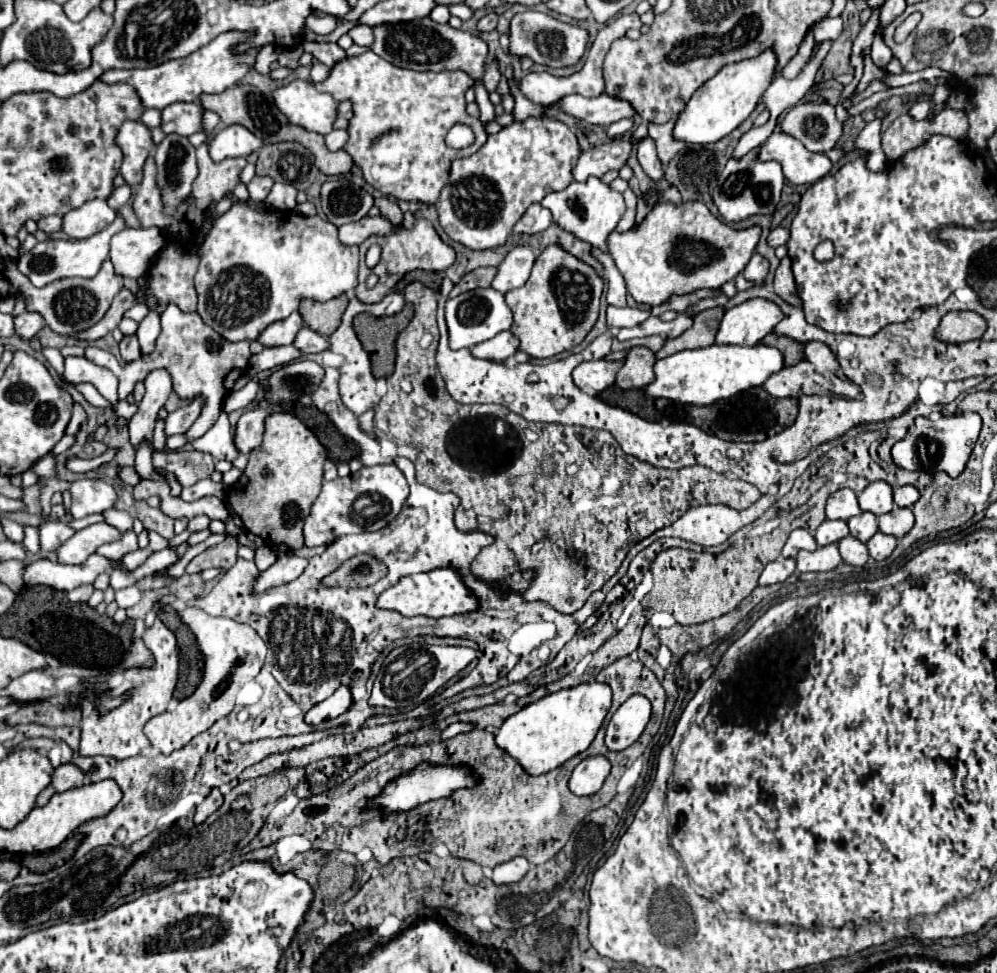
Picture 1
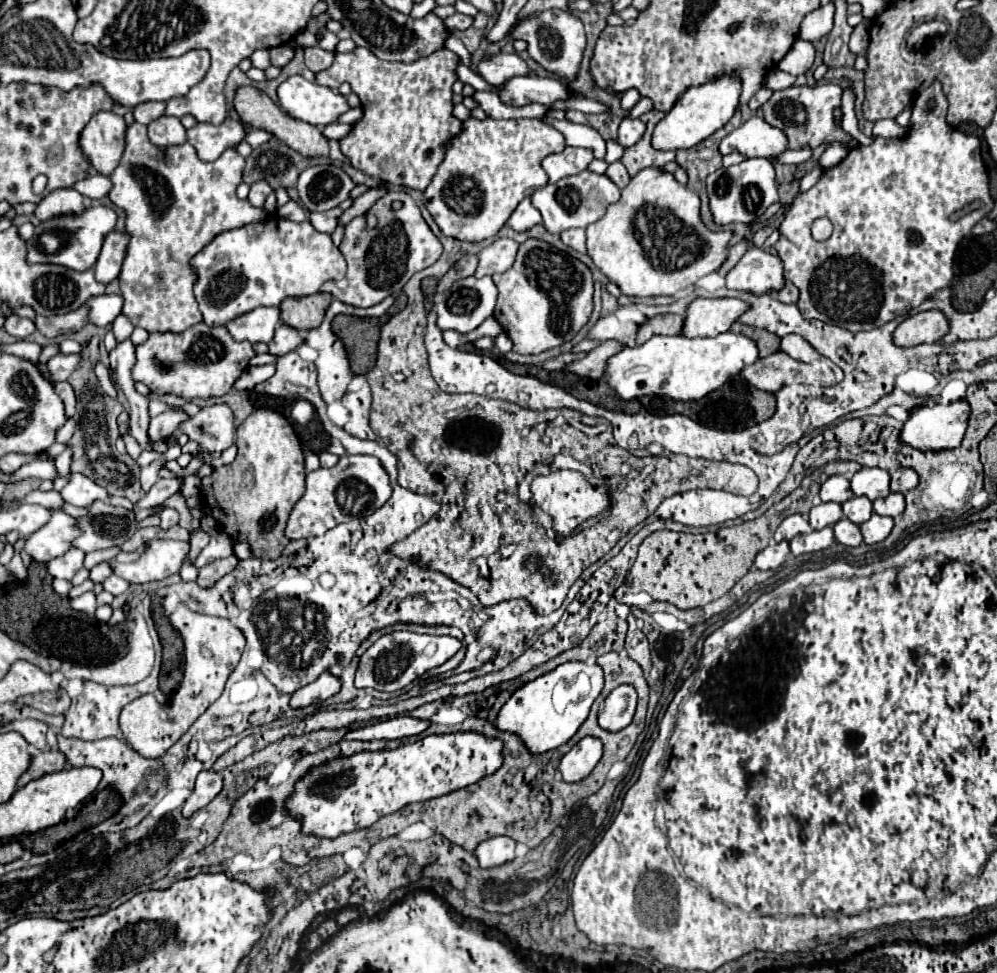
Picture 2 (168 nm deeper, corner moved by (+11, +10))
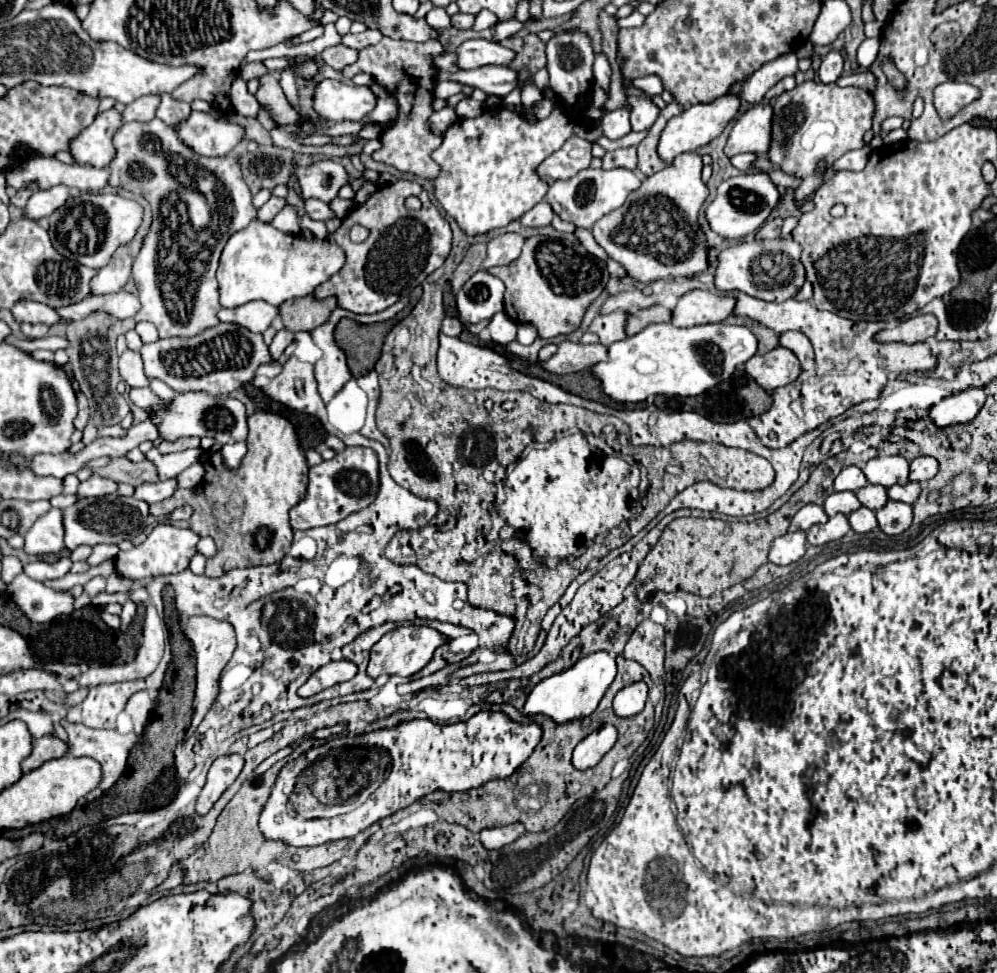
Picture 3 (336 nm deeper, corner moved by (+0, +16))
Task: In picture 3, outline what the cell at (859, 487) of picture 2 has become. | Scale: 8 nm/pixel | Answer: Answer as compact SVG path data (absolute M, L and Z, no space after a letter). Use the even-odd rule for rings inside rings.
M880 454L868 460L862 472L870 484L880 484L884 488L890 488L894 484L904 486L908 482L908 460L902 456Z

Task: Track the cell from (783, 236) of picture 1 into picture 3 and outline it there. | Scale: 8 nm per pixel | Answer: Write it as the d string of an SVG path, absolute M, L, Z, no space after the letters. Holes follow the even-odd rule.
M774 218L774 220L766 222L766 224L756 232L756 238L758 238L758 240L778 238L778 236L780 236L780 228L782 228L782 220L780 220L780 218Z

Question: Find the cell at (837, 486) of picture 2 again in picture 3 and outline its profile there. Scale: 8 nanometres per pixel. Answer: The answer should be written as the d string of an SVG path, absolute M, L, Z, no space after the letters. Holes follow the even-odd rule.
M846 466L834 480L834 490L836 492L856 492L868 484L864 472L858 466Z

